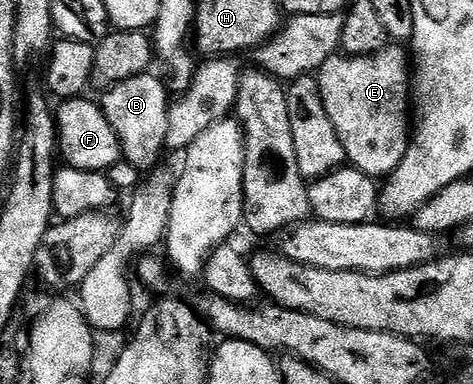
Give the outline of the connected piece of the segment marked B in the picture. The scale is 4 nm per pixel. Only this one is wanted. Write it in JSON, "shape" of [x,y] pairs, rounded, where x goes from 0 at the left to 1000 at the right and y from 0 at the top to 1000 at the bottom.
{"shape":[[[321,188],[268,206],[268,216],[237,221],[220,234],[209,271],[226,299],[226,320],[243,331],[243,352],[256,365],[262,417],[294,443],[313,445],[332,438],[342,417],[340,396],[353,388],[353,299],[362,271],[362,242],[351,214],[323,201]]]}

